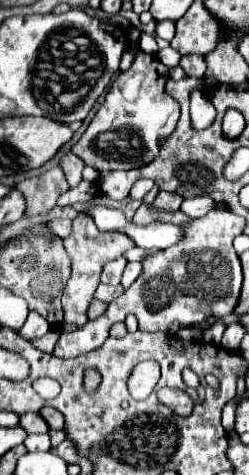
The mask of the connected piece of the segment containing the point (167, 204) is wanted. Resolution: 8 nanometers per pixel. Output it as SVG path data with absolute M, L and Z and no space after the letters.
M160 190L156 200L154 201L154 205L158 207L158 210L164 210L164 212L174 212L180 209L182 202L182 196Z

